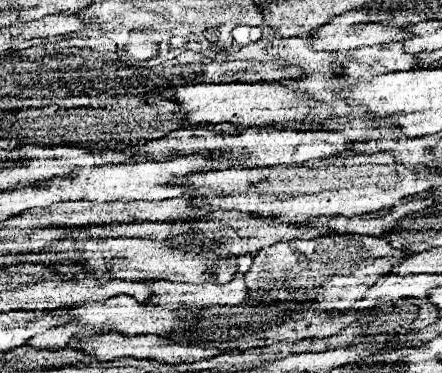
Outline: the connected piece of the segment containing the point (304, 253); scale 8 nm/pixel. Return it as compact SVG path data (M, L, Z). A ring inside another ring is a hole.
M330 235L312 241L286 241L264 247L244 279L250 291L250 299L258 303L272 301L314 301L320 303L320 311L350 309L366 289L370 289L382 275L392 273L394 263L402 263L408 253L394 249L388 235Z

